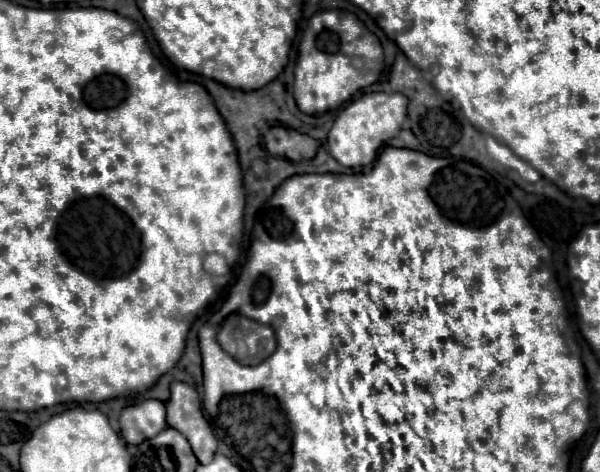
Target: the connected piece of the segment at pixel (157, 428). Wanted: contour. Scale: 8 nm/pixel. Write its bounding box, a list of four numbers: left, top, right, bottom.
[120,400,166,444]

